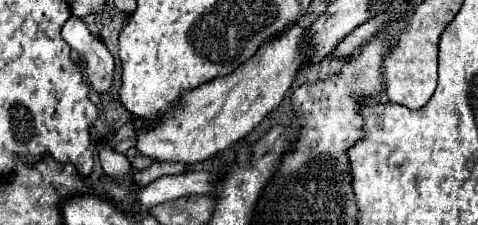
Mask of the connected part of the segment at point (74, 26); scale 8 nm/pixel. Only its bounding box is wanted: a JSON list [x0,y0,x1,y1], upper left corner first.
[62,16,114,92]

